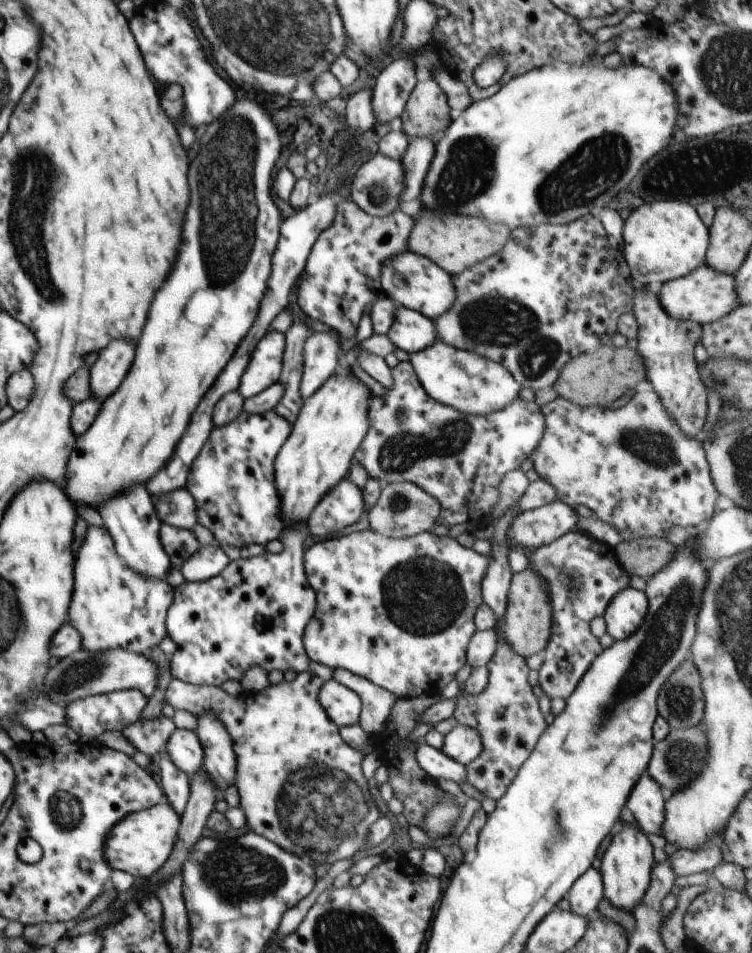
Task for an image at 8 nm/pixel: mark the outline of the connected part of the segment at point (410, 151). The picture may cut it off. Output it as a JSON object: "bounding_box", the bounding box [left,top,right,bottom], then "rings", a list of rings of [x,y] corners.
{"bounding_box":[399,137,435,205],"rings":[[[426,137],[409,139],[407,151],[400,160],[405,174],[405,187],[399,196],[399,205],[402,202],[420,198],[426,175],[435,155],[435,145],[433,140]]]}

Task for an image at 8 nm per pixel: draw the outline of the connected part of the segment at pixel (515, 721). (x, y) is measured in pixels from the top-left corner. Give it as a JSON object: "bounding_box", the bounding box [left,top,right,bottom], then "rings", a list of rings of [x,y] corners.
{"bounding_box":[453,639,548,801],"rings":[[[500,639],[486,667],[489,670],[486,688],[475,695],[461,689],[453,715],[459,725],[475,728],[479,732],[483,746],[482,752],[465,766],[466,782],[486,798],[497,801],[506,794],[506,789],[548,725],[538,707],[538,699],[532,693],[528,680],[530,668],[524,657]]]}

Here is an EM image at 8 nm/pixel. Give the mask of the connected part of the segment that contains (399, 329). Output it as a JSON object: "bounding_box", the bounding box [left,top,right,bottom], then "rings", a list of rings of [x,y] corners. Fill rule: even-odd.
{"bounding_box":[387,305,437,354],"rings":[[[402,305],[395,310],[394,324],[387,335],[397,348],[408,354],[428,348],[437,340],[433,320]]]}

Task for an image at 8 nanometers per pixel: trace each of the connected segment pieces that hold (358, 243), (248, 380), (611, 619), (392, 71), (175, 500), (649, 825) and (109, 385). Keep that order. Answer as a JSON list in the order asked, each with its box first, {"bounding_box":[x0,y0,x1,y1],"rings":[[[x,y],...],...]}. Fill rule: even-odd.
[{"bounding_box":[295,198,413,338],"rings":[[[351,198],[340,199],[332,224],[320,233],[297,280],[295,302],[304,316],[322,321],[341,338],[354,338],[368,304],[383,293],[381,266],[385,260],[407,251],[413,217],[400,208],[385,217],[366,214]]]},{"bounding_box":[238,329,285,398],"rings":[[[274,329],[258,341],[238,388],[244,398],[256,396],[278,382],[283,367],[284,349],[285,334]]]},{"bounding_box":[604,587,649,641],"rings":[[[634,587],[623,588],[614,598],[610,601],[604,614],[607,624],[607,632],[614,638],[615,641],[625,639],[644,622],[643,618],[649,611],[649,602],[644,591],[636,590]]]},{"bounding_box":[372,55,417,124],"rings":[[[407,55],[394,57],[372,89],[372,106],[379,123],[398,124],[411,92],[417,85],[416,66]]]},{"bounding_box":[156,487,197,531],"rings":[[[186,487],[172,491],[164,500],[160,498],[156,502],[156,512],[162,523],[191,531],[197,528],[195,500]]]},{"bounding_box":[625,774,665,835],"rings":[[[644,774],[626,801],[625,805],[646,835],[659,834],[665,819],[665,799],[658,782]]]},{"bounding_box":[90,340,134,400],"rings":[[[114,340],[100,352],[98,360],[90,368],[90,390],[98,400],[106,400],[124,380],[134,360],[134,344]]]}]

